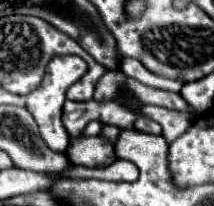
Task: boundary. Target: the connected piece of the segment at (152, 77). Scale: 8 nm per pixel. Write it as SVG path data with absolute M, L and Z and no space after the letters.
M125 58L121 62L121 70L129 78L135 78L141 84L151 86L151 88L161 88L161 90L171 90L171 92L181 92L181 88L183 88L183 82L169 80L169 78L163 78L163 76L157 76L157 74L151 74L151 72L145 70L145 66L139 60L133 60L133 58Z

